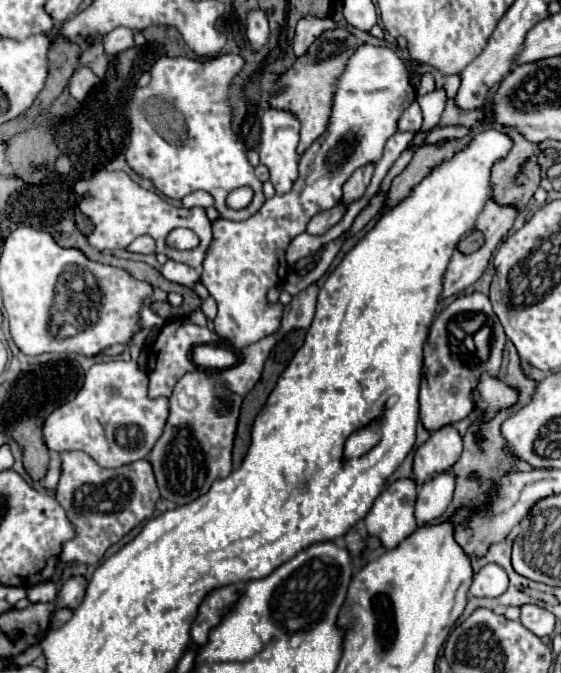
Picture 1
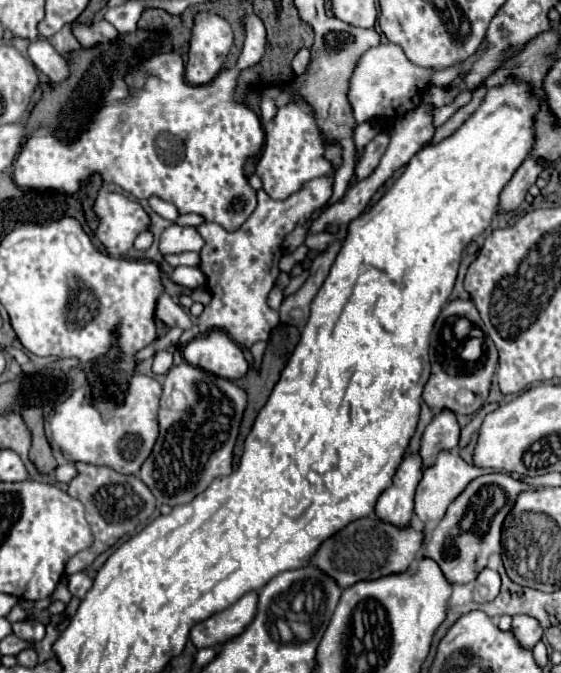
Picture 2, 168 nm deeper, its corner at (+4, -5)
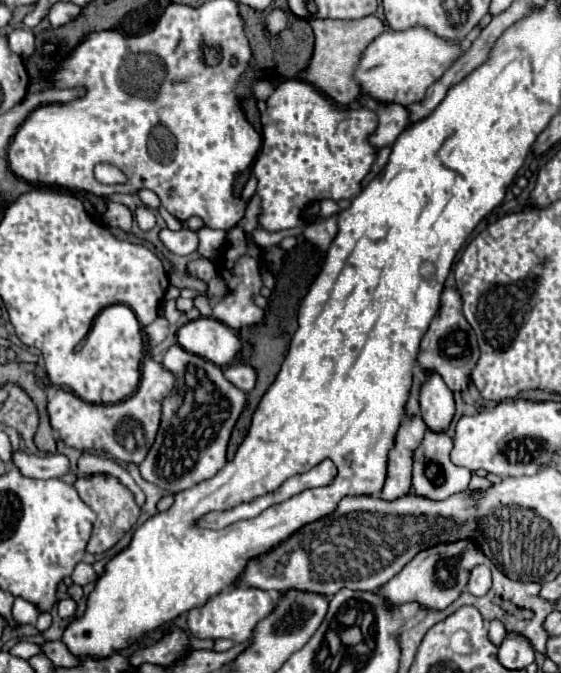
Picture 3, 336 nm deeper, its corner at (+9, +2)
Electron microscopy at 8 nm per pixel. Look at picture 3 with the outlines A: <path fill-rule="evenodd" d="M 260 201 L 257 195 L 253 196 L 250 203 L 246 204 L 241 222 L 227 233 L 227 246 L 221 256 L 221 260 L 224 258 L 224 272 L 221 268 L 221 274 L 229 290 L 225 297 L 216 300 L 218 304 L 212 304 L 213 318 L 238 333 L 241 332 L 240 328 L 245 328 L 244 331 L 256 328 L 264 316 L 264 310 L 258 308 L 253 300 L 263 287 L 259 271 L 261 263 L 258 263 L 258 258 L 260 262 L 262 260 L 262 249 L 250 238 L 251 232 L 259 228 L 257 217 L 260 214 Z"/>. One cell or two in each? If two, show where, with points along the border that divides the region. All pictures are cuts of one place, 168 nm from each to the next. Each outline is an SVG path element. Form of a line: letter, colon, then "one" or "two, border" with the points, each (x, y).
A: one

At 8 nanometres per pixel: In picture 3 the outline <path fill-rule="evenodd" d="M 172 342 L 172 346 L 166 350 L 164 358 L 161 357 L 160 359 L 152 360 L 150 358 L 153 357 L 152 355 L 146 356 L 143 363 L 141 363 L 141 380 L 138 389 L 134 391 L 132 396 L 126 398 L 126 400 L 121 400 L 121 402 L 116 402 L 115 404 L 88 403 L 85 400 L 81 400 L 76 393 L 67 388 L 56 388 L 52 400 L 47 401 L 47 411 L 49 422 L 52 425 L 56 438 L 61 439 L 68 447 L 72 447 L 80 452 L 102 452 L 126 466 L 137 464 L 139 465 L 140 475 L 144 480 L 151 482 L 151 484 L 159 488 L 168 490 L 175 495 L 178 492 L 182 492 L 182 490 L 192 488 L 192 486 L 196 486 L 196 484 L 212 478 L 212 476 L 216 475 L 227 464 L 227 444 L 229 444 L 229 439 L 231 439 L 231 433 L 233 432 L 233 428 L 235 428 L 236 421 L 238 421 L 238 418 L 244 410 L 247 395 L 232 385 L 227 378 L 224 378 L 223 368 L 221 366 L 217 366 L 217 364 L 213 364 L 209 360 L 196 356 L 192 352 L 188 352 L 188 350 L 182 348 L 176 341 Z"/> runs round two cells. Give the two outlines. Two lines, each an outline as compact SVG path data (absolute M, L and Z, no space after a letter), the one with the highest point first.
M172 342L160 361L174 374L176 387L163 401L156 439L139 470L144 480L175 495L212 478L227 464L227 444L244 410L247 395L224 378L221 366Z
M146 356L141 363L141 380L132 396L115 404L88 403L67 388L56 388L52 400L47 401L49 422L56 438L80 452L102 452L124 465L139 465L156 439L161 421L164 399L176 387L176 378L165 369L160 359Z

